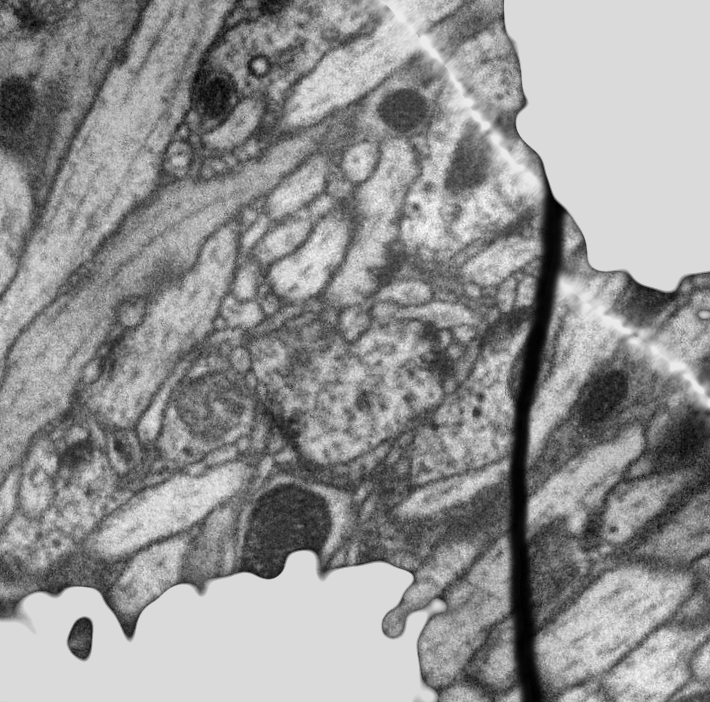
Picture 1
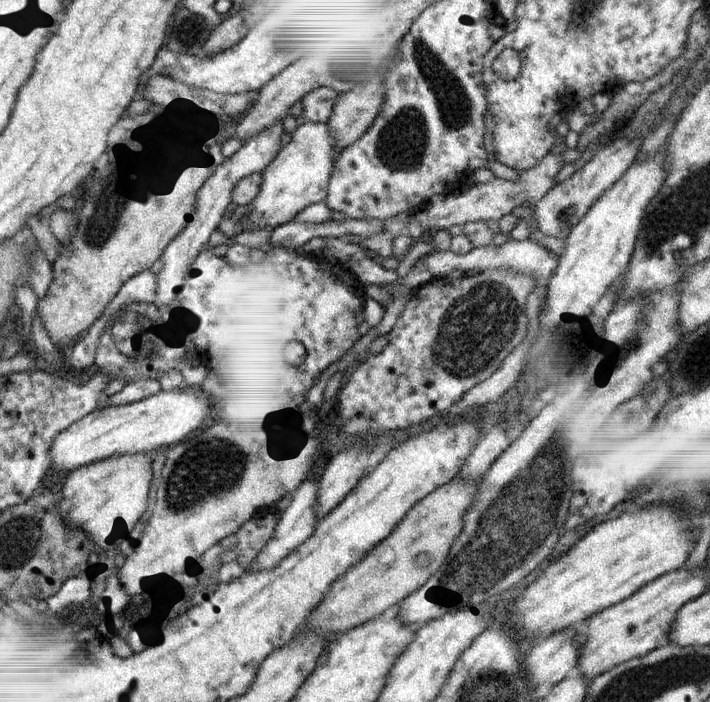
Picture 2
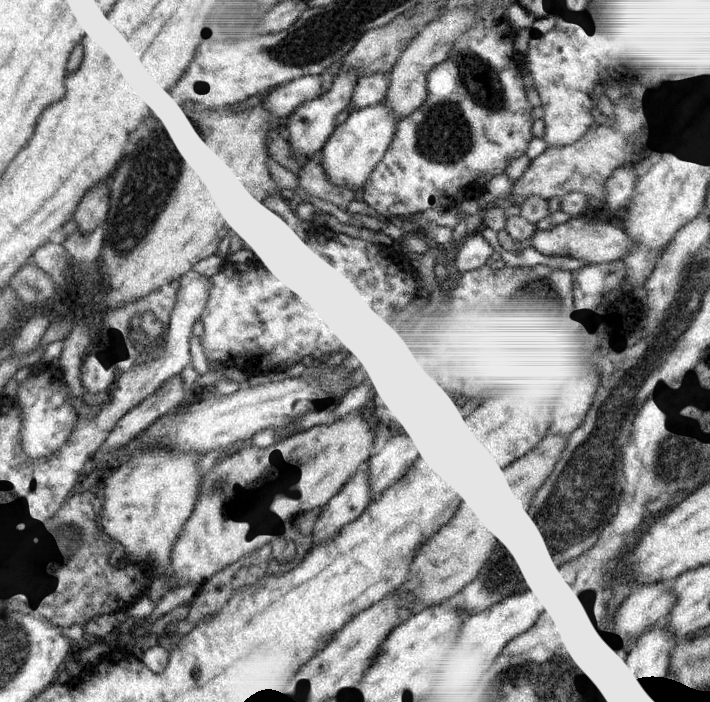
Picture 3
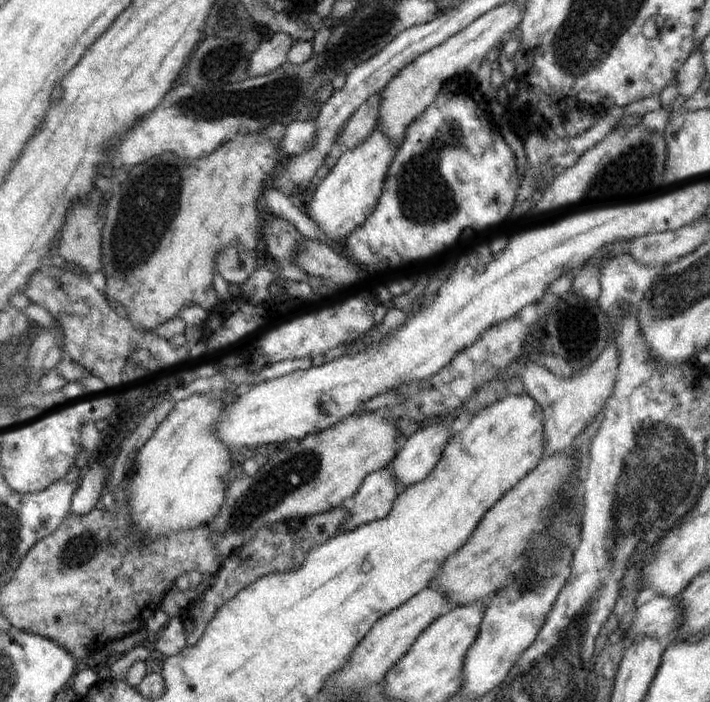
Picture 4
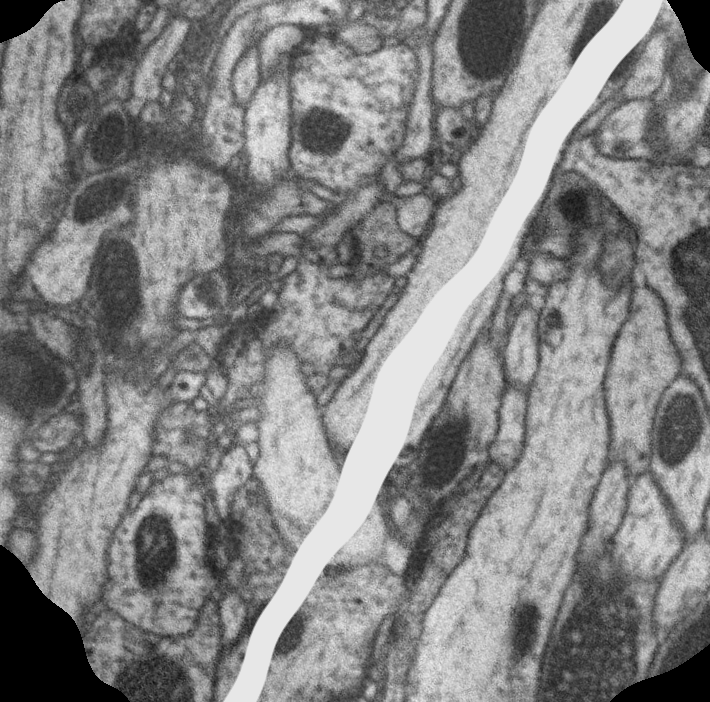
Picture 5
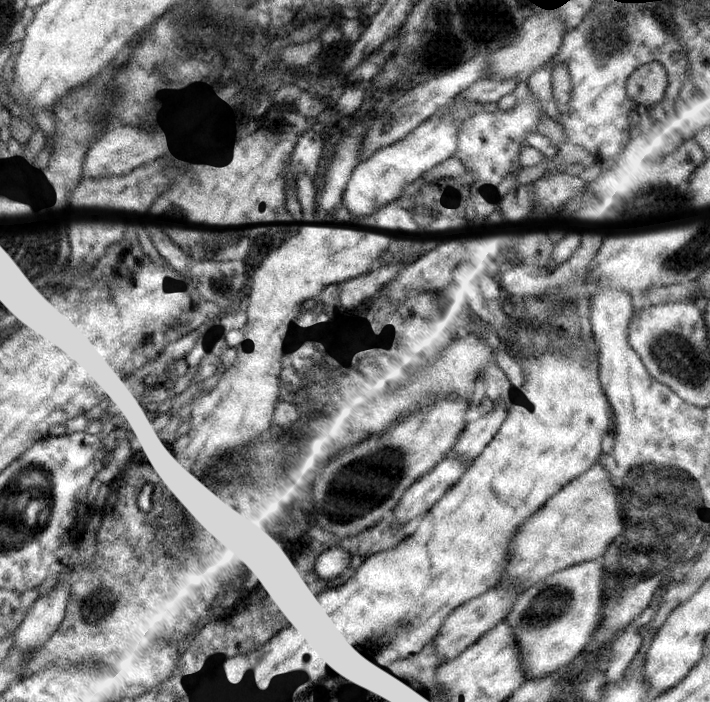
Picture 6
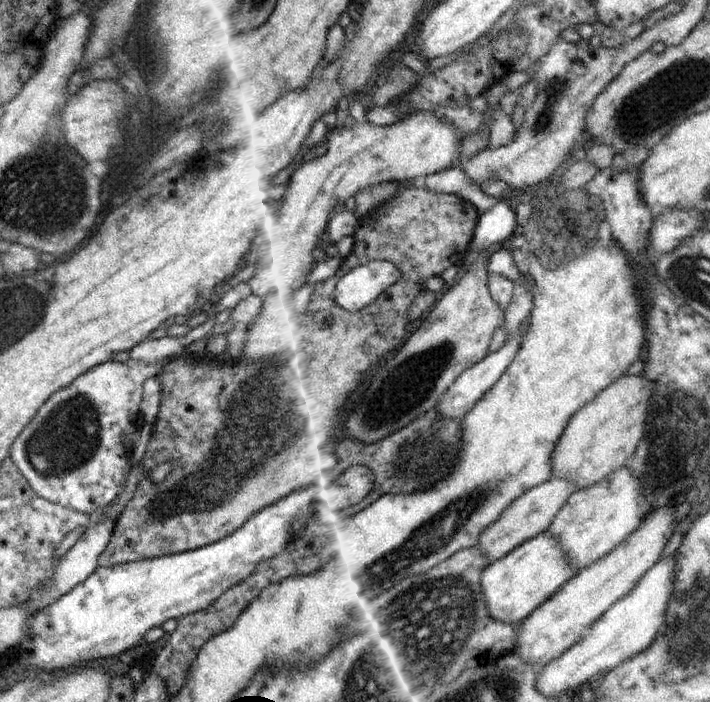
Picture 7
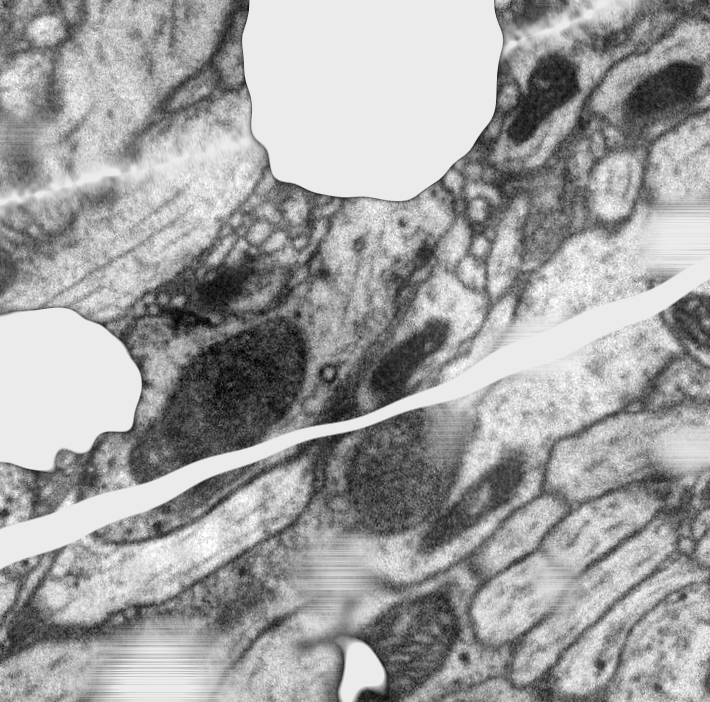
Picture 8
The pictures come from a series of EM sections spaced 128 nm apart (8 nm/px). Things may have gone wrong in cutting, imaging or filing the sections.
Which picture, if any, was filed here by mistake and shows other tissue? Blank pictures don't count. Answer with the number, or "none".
none

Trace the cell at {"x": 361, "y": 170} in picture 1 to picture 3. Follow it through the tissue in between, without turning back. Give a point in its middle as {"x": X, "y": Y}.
{"x": 369, "y": 91}

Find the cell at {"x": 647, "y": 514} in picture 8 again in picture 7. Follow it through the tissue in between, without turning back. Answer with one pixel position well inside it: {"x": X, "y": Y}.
{"x": 599, "y": 518}

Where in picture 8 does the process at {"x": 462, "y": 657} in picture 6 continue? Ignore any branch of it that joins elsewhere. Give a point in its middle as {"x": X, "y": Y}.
{"x": 508, "y": 607}

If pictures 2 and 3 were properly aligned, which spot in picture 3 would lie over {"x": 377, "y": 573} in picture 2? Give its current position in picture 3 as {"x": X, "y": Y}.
{"x": 406, "y": 585}

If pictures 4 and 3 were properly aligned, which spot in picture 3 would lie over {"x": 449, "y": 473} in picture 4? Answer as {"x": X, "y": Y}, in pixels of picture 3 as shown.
{"x": 484, "y": 425}

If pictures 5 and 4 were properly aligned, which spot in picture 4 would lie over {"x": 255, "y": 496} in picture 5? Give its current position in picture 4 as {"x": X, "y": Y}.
{"x": 158, "y": 422}

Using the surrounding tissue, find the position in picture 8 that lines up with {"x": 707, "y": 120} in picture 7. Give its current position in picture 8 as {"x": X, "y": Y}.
{"x": 693, "y": 129}

